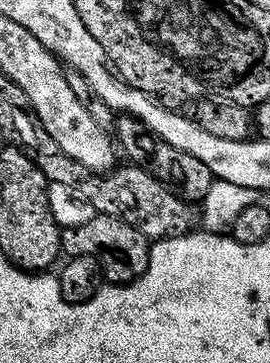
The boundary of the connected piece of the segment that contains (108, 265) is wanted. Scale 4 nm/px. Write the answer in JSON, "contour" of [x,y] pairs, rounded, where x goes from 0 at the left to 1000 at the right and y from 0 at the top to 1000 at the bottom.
{"contour":[[[352,584],[341,606],[315,609],[293,625],[252,625],[230,634],[233,702],[341,705],[378,730],[378,763],[407,782],[463,782],[515,766],[548,738],[559,669],[489,617],[430,595]]]}

